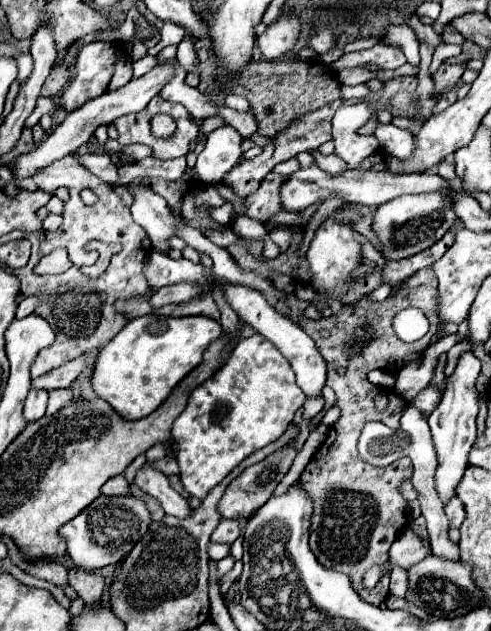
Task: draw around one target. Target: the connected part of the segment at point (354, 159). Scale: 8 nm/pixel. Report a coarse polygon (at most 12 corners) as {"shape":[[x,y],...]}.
{"shape":[[343,105],[333,119],[335,155],[349,169],[379,151],[377,137],[359,135],[375,107]]}

